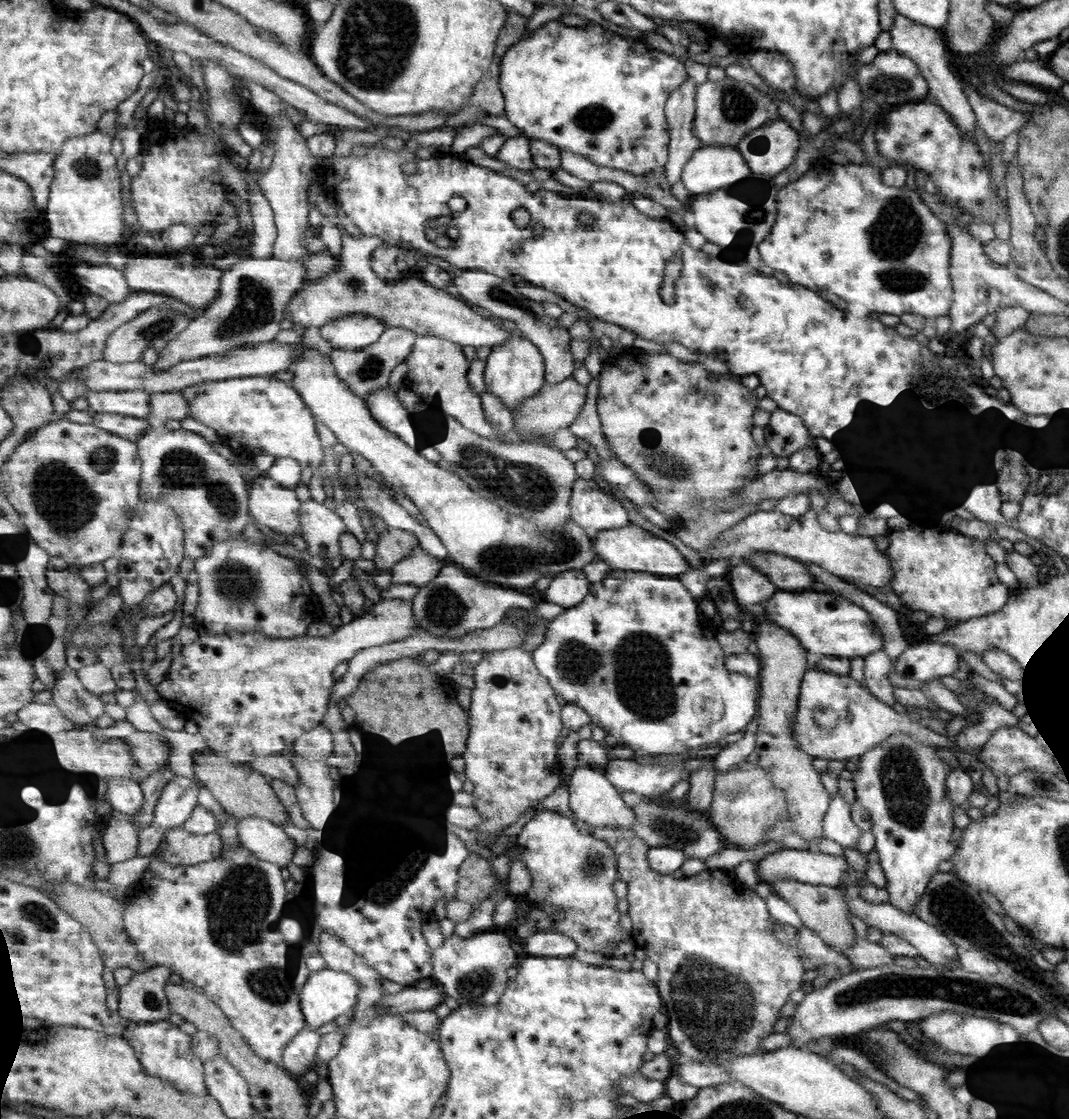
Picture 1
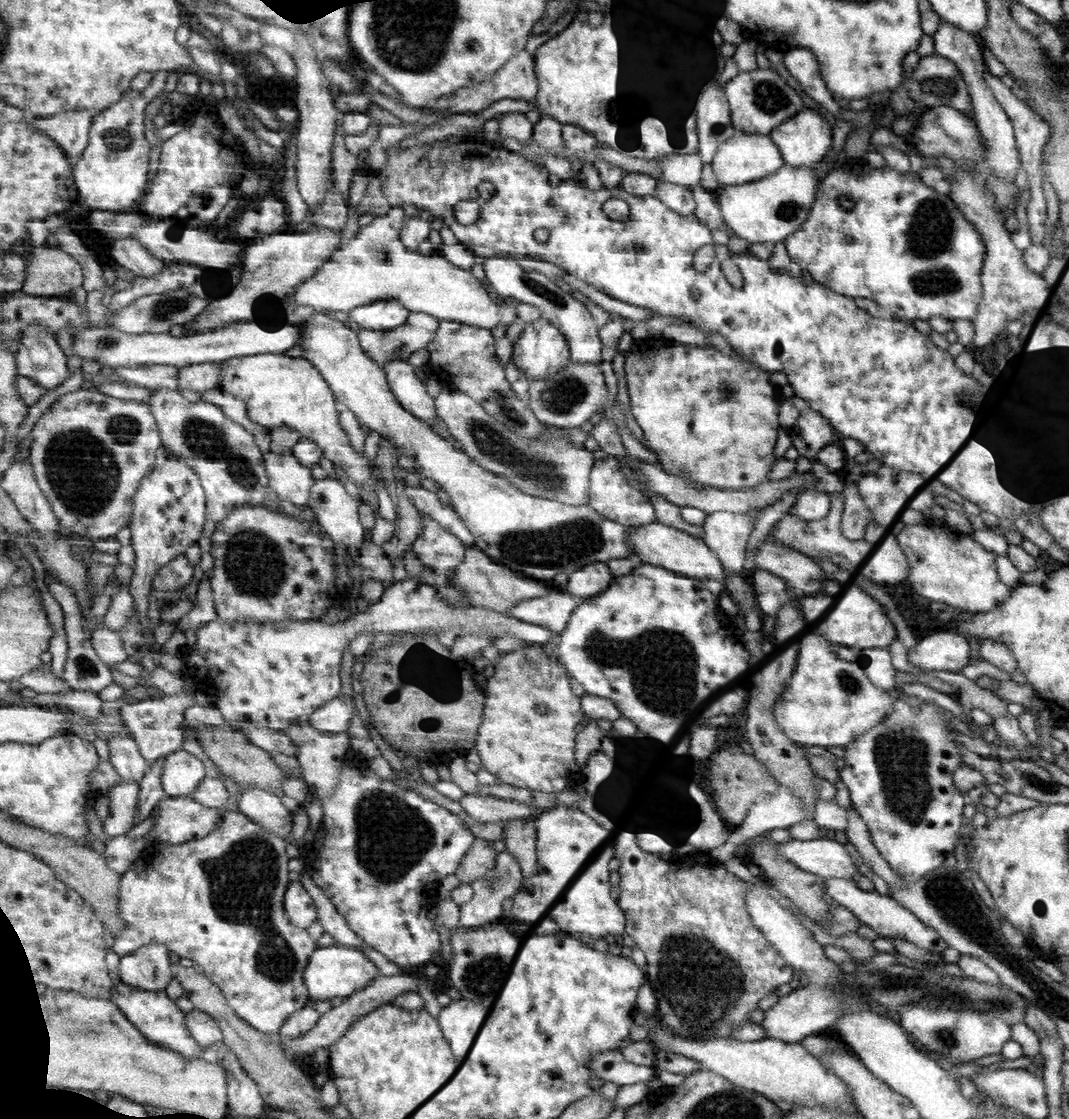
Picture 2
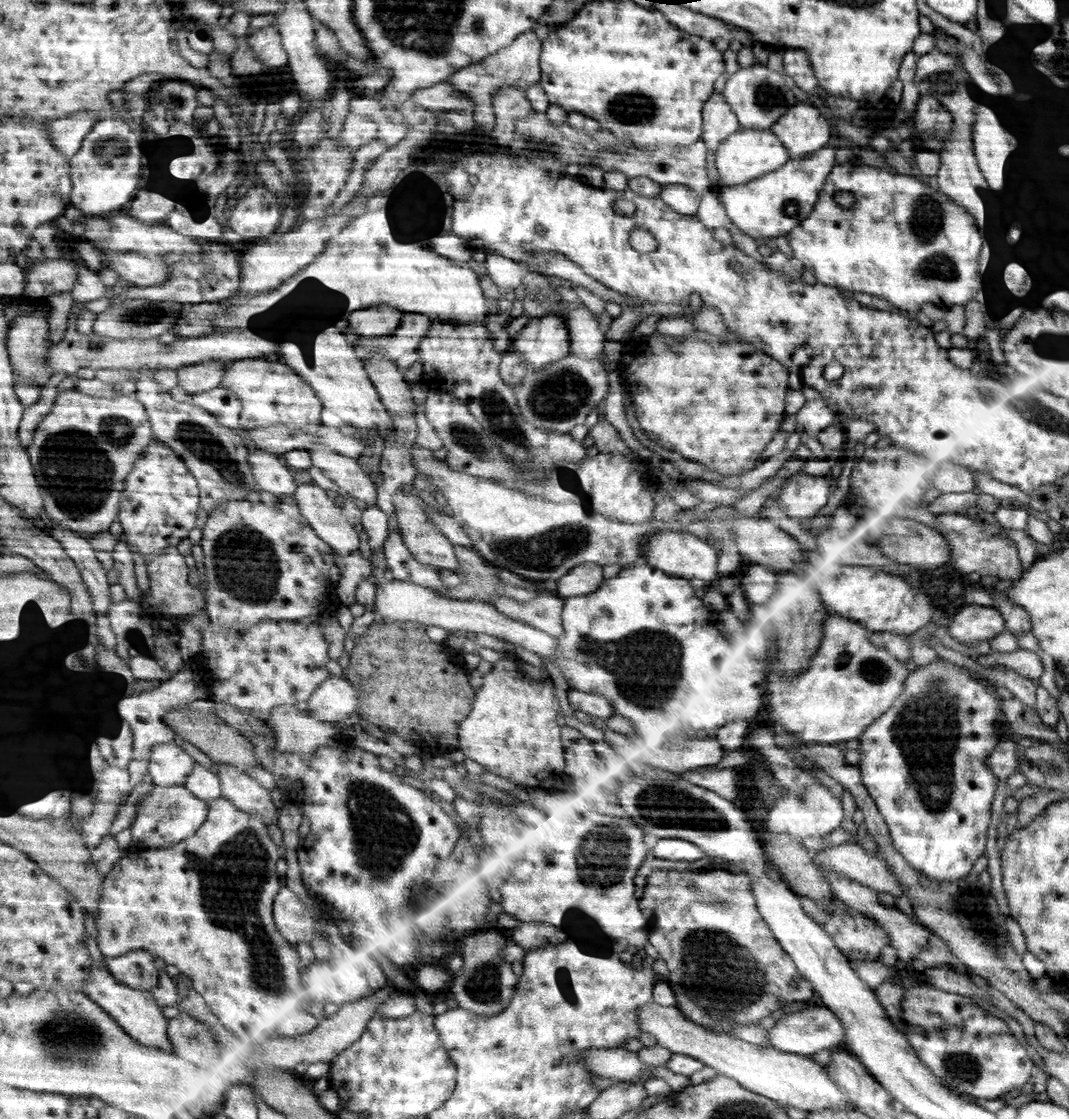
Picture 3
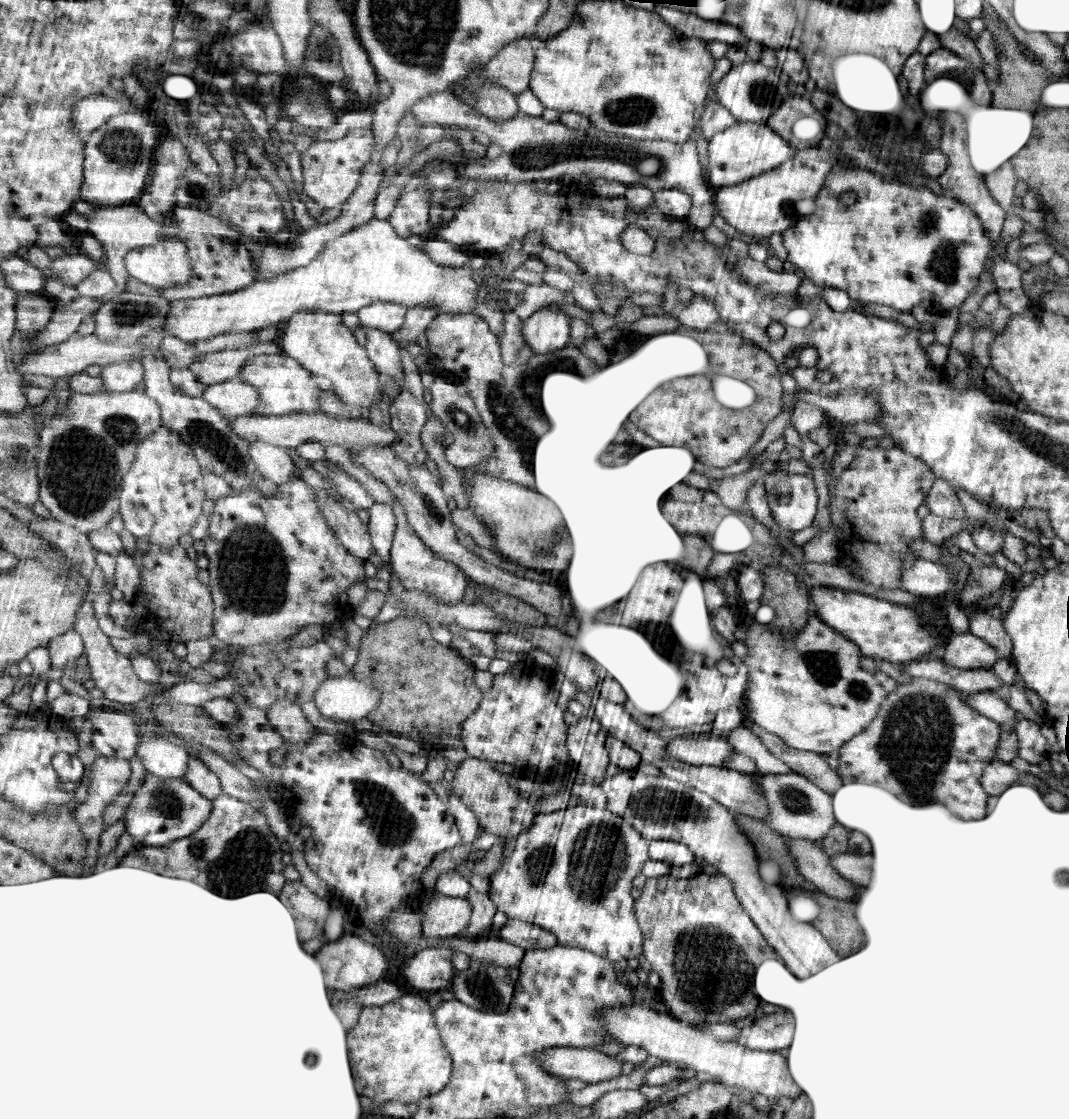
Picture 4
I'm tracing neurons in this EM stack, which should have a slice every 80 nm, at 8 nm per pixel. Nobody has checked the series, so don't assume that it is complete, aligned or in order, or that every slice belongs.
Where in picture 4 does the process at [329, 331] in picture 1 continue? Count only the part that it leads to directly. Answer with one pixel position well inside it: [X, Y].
[389, 317]

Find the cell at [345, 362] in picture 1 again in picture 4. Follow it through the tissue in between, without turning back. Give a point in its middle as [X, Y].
[419, 319]

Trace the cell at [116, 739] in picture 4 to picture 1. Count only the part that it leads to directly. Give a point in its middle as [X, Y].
[125, 795]

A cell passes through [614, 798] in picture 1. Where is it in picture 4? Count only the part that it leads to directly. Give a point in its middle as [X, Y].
[587, 742]

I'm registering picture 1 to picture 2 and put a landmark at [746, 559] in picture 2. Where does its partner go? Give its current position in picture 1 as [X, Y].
[723, 559]

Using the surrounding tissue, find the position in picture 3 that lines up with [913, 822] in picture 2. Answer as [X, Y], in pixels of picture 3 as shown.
[934, 820]

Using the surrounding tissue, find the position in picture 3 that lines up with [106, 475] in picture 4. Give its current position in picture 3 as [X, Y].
[102, 475]

